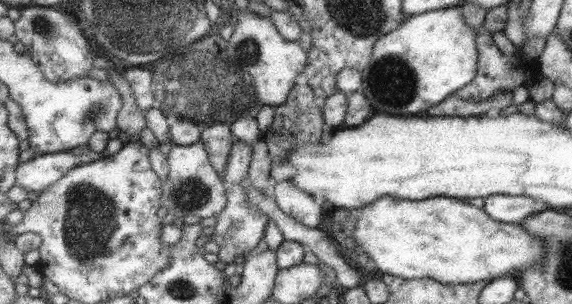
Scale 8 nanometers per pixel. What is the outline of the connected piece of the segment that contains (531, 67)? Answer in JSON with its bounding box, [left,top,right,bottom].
[455,25,542,101]

